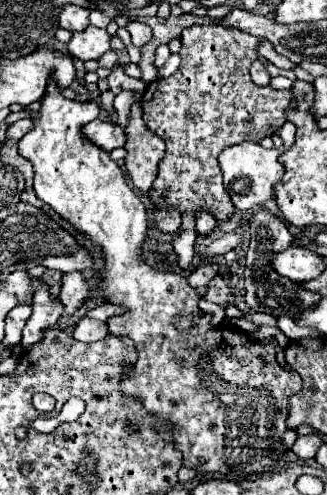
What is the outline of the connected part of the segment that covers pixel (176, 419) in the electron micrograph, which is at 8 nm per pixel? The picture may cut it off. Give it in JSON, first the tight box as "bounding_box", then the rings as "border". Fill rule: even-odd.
{"bounding_box":[18,82,302,478],"border":[[[50,82],[42,98],[40,116],[36,118],[36,126],[32,128],[34,132],[30,130],[20,138],[18,150],[34,166],[36,196],[102,250],[104,270],[94,274],[98,288],[106,302],[126,308],[124,314],[108,318],[110,334],[118,338],[128,336],[138,352],[138,360],[134,362],[134,366],[122,364],[122,392],[124,396],[136,398],[148,414],[164,420],[170,426],[174,448],[182,452],[184,466],[194,468],[198,474],[226,476],[230,474],[228,468],[240,468],[240,478],[250,474],[264,474],[276,468],[288,452],[286,444],[282,442],[282,436],[286,432],[288,404],[290,398],[302,390],[302,380],[296,372],[290,372],[278,364],[278,342],[274,338],[270,338],[270,342],[258,342],[246,332],[232,326],[212,326],[212,314],[198,308],[200,300],[214,302],[220,308],[236,304],[236,296],[222,274],[216,274],[208,282],[206,294],[200,296],[182,274],[172,272],[170,268],[148,266],[142,260],[144,242],[148,240],[146,208],[126,184],[120,166],[108,158],[108,152],[88,142],[80,132],[82,124],[98,118],[98,114],[100,106],[96,102],[82,104],[76,100],[66,100],[60,94],[60,88]]]}

